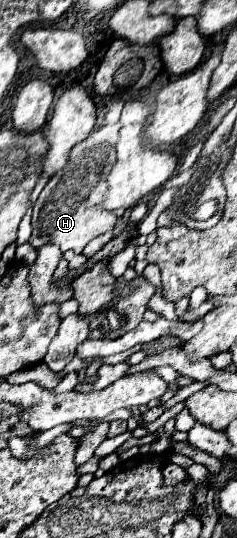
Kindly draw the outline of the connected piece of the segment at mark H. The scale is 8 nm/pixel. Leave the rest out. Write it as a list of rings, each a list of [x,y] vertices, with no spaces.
[[[120,122],[106,124],[106,126],[98,128],[98,130],[94,130],[84,142],[76,144],[70,150],[68,166],[64,166],[64,170],[58,170],[50,178],[50,182],[46,184],[46,188],[42,190],[42,194],[38,196],[38,200],[34,204],[32,236],[30,236],[28,244],[36,246],[36,248],[42,248],[46,242],[54,242],[54,244],[60,246],[62,252],[66,252],[66,250],[72,248],[76,254],[82,254],[84,246],[92,238],[96,238],[96,236],[100,236],[100,234],[104,234],[104,232],[108,232],[108,230],[112,230],[116,226],[116,222],[118,222],[116,214],[108,212],[108,210],[102,210],[100,204],[106,198],[106,176],[110,174],[110,170],[112,170],[112,166],[116,162],[116,148],[114,146],[116,146],[116,140],[118,140],[118,132],[120,132]]]

